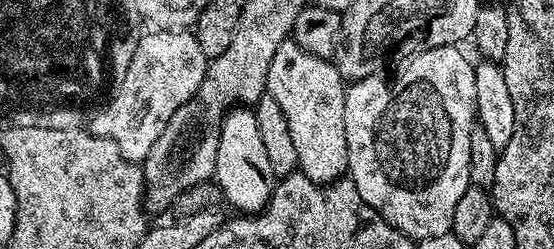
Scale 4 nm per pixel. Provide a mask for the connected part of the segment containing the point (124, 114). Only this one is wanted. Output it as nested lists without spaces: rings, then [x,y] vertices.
[[[149,30],[145,37],[137,40],[135,50],[131,54],[131,66],[127,66],[120,73],[122,76],[116,81],[115,91],[108,97],[107,103],[98,108],[88,121],[88,131],[103,138],[111,138],[111,142],[119,146],[119,154],[123,154],[123,158],[143,162],[147,154],[151,154],[151,146],[155,146],[167,122],[171,122],[171,114],[175,114],[179,106],[183,106],[197,94],[205,77],[206,67],[207,59],[203,51],[199,50],[199,43],[192,31]]]

